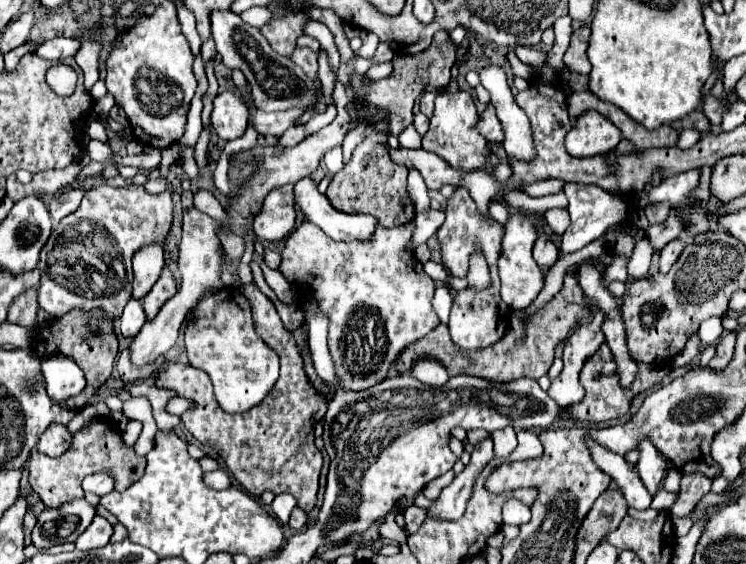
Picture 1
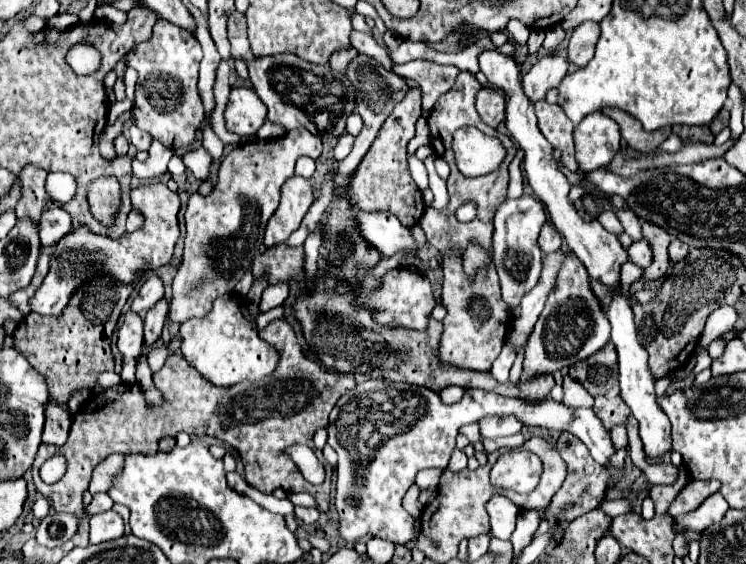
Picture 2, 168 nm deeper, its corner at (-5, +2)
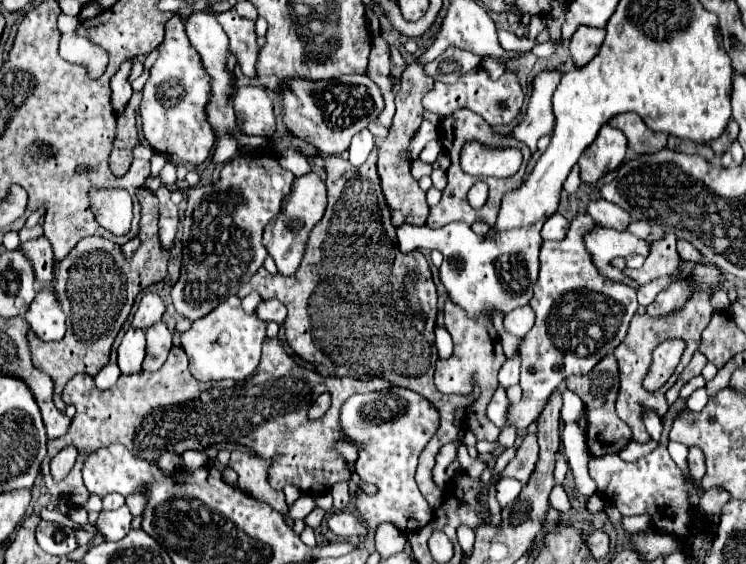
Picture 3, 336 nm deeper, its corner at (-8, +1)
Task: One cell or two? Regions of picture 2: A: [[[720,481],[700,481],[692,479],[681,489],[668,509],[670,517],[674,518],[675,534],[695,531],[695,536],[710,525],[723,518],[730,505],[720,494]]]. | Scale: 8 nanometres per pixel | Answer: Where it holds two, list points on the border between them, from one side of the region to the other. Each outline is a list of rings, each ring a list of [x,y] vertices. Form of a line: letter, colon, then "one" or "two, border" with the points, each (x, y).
A: two, border (719, 492), (714, 492), (708, 496), (693, 510), (683, 512), (674, 518)

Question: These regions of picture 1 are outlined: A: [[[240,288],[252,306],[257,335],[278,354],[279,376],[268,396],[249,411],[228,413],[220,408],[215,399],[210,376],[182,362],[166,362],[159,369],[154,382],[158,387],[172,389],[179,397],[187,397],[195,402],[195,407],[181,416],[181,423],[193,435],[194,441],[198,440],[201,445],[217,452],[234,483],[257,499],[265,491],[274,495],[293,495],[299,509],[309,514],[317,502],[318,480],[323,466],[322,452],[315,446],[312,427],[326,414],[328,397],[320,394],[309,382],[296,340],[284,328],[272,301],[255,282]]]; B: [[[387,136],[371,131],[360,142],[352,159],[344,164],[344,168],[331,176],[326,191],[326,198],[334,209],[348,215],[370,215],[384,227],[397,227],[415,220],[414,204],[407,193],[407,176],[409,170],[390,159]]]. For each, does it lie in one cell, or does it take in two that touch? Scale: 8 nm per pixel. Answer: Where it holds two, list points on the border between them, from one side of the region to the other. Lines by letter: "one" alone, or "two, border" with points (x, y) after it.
A: one
B: one

